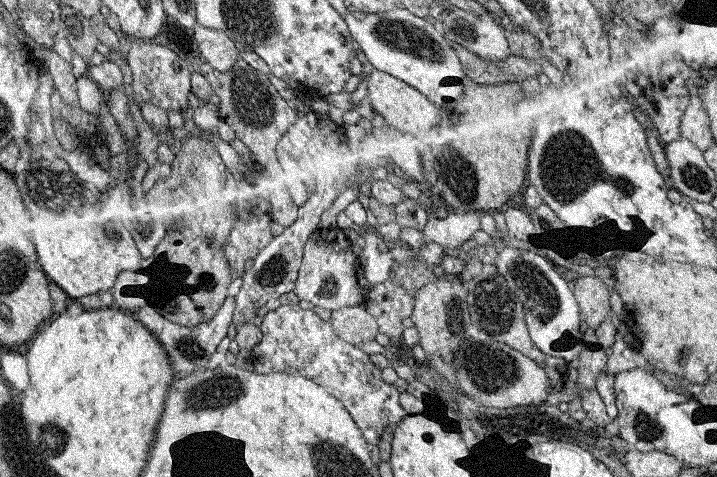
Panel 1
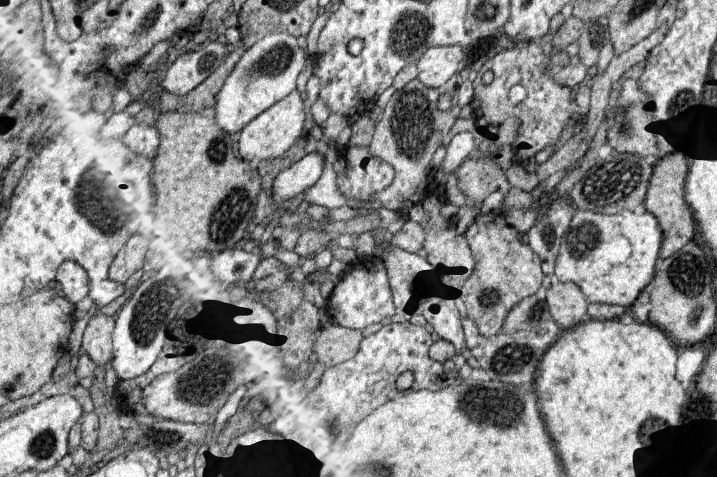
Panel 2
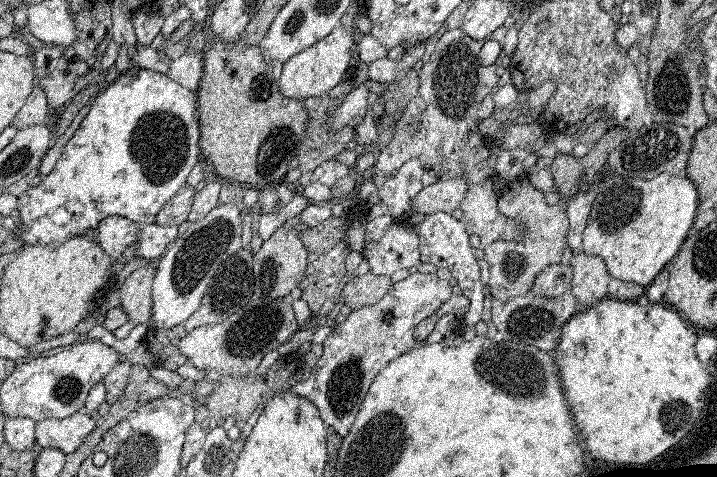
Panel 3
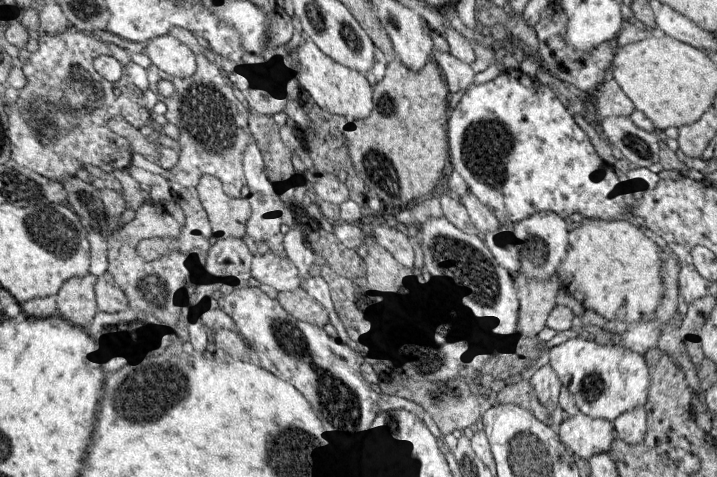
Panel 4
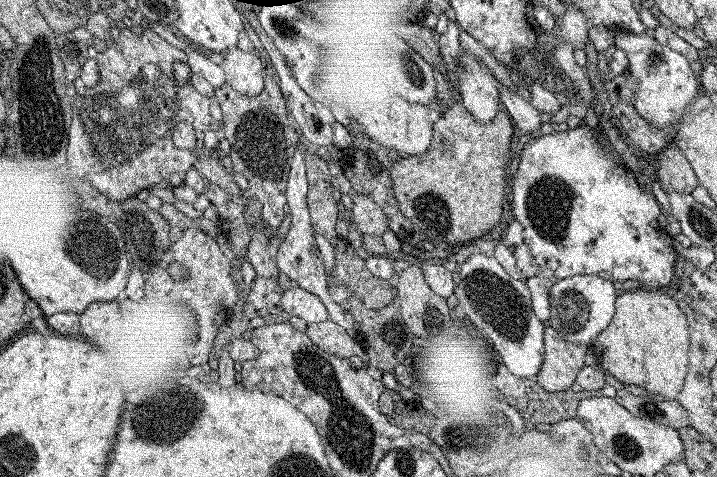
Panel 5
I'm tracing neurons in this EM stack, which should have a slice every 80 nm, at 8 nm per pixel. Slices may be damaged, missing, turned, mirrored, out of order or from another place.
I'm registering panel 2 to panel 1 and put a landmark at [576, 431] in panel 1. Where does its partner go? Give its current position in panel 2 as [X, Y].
[107, 447]

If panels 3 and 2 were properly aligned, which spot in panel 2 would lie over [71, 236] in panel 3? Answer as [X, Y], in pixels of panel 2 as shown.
[34, 288]

